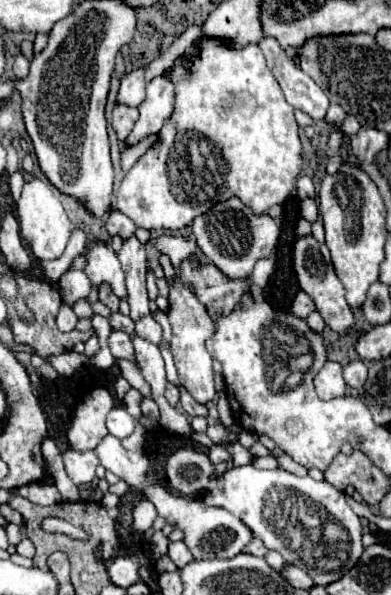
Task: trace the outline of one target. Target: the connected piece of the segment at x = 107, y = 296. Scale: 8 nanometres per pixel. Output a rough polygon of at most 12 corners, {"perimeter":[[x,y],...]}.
{"perimeter":[[100,288],[100,300],[118,312],[118,296],[108,288]]}

